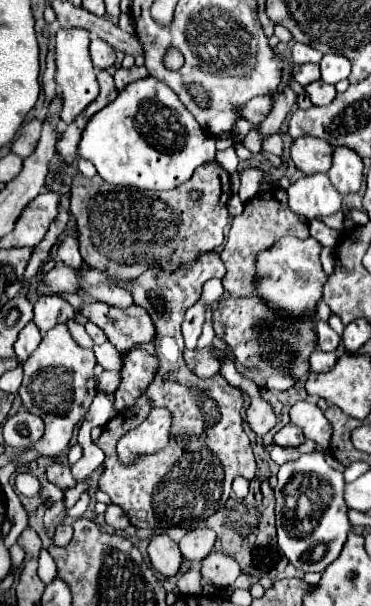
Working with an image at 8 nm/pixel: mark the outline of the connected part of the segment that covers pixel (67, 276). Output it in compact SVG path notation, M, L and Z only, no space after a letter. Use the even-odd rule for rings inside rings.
M215 251L201 253L197 261L191 261L191 265L181 265L173 273L163 271L159 265L151 265L131 283L117 281L93 267L69 269L69 265L61 265L61 261L57 261L55 267L45 275L45 281L49 285L47 291L51 293L79 293L81 281L89 281L89 285L121 283L121 287L129 289L129 293L133 295L135 305L143 307L149 317L153 317L153 325L157 325L157 337L153 341L155 357L159 359L157 377L153 379L149 389L145 389L145 393L135 401L131 411L111 419L105 425L101 437L97 439L97 447L101 447L105 453L105 469L99 477L99 489L105 491L111 501L125 511L133 527L193 529L225 505L231 495L231 483L235 477L255 477L255 457L251 451L249 437L243 433L241 427L241 391L233 387L223 375L209 379L197 377L193 371L187 369L183 361L185 345L181 335L181 323L185 311L199 301L201 287L207 279L223 275L225 265ZM153 407L165 407L171 413L173 423L169 431L169 443L165 449L139 459L135 465L123 467L117 461L115 445L127 431L139 427Z

